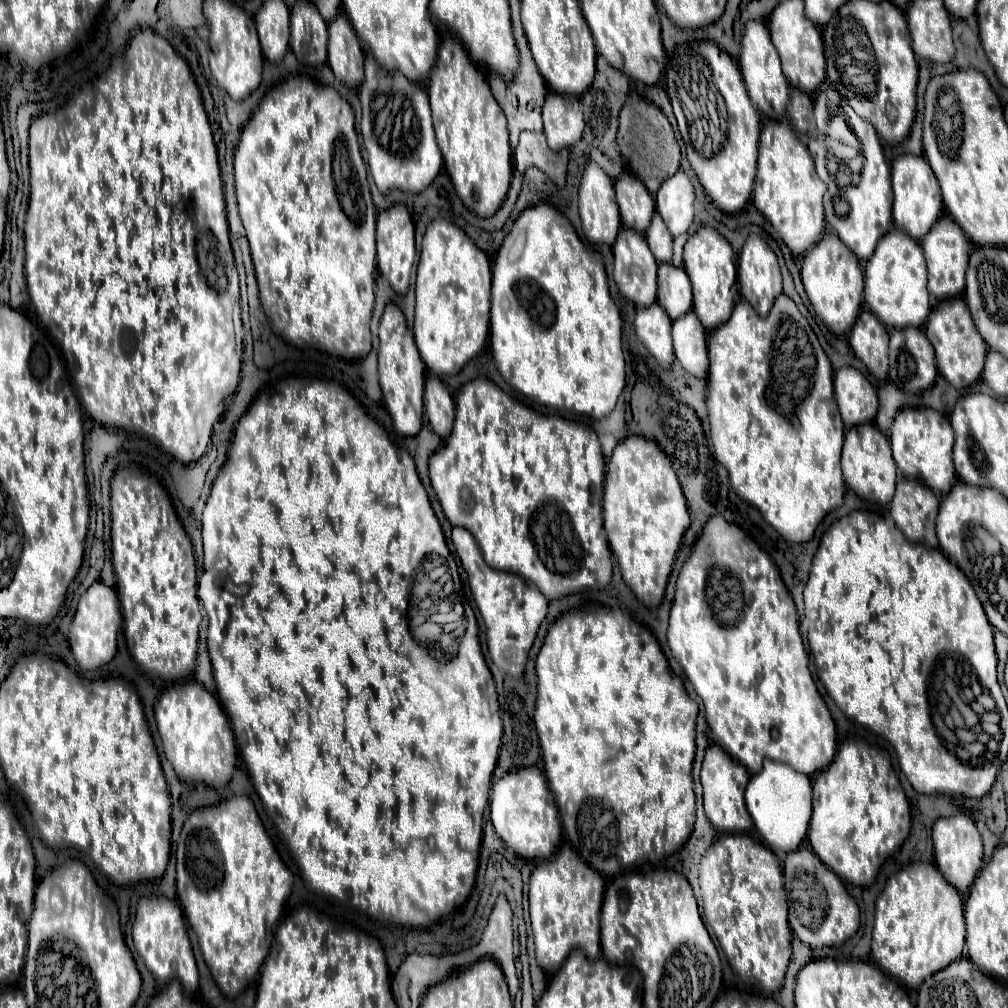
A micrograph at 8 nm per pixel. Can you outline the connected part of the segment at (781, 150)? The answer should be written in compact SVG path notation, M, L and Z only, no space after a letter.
M768 120L760 136L758 152L758 176L754 184L754 206L764 214L764 218L774 226L784 244L794 256L806 254L824 232L824 208L822 194L826 184L818 180L814 172L814 162L808 148L796 136L786 120Z

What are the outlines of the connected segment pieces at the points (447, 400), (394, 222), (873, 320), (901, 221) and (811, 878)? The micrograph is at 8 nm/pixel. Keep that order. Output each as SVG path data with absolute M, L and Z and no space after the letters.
M428 378L424 388L424 414L432 430L446 440L454 422L454 400L442 380Z
M396 204L388 210L382 210L378 214L378 224L376 224L376 258L378 258L378 270L380 274L390 282L392 290L398 294L408 292L410 284L410 272L416 256L416 246L414 246L414 224L412 218L406 210L404 204Z
M864 310L856 320L850 332L850 348L872 376L878 380L888 376L888 332L870 310Z
M902 154L892 164L892 190L894 190L894 204L892 204L892 218L894 226L914 240L920 240L942 216L942 194L930 164L924 158L916 158L912 154Z
M798 848L784 860L784 890L788 894L788 922L798 940L810 948L840 946L860 924L856 900L846 892L842 880L810 848Z

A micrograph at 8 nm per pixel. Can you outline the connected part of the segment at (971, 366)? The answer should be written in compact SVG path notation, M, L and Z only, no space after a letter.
M962 298L946 300L930 314L930 320L926 324L926 336L934 346L938 372L954 388L966 388L980 378L988 350L986 344L982 344L982 336L978 336L978 330L970 320L970 310L966 308L966 302Z

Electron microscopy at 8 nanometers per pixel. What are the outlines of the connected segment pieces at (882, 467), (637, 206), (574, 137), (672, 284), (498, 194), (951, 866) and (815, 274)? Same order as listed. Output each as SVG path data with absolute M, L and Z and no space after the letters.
M860 424L858 428L848 428L842 446L842 476L848 488L852 488L862 500L878 502L880 506L890 504L896 488L896 464L890 456L888 438L874 424Z
M624 172L618 180L614 180L614 188L616 188L616 200L620 206L622 224L626 228L644 234L656 212L654 200L646 192L646 186L640 180L636 180L636 176Z
M550 92L542 110L544 134L552 150L564 150L574 146L584 132L582 106L576 96L562 96Z
M658 266L658 300L670 320L678 320L692 310L692 284L682 268Z
M446 36L440 44L438 60L428 80L428 98L432 108L436 140L444 158L444 168L454 184L456 194L470 212L474 212L480 218L490 218L502 206L512 178L506 116L502 116L502 108L498 108L498 102L494 100L488 82L474 68L470 56L466 56L466 50L462 48L462 44L458 44L458 40L454 40L454 36Z
M956 814L952 818L940 818L936 820L932 828L932 840L934 840L936 868L960 894L964 894L982 868L982 840L980 840L974 820L966 814Z
M824 236L804 258L802 258L802 284L808 300L812 302L818 318L836 334L844 334L852 328L862 308L864 274L858 258L838 240L838 236Z

